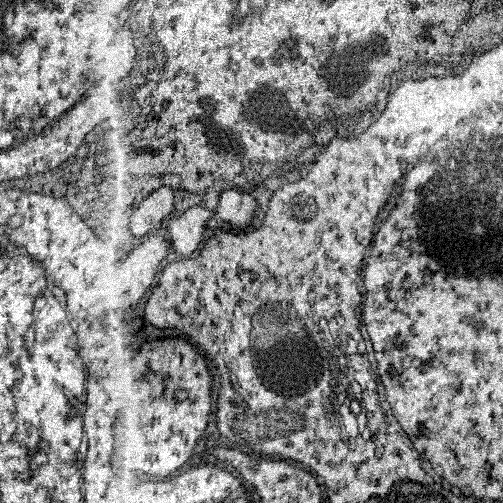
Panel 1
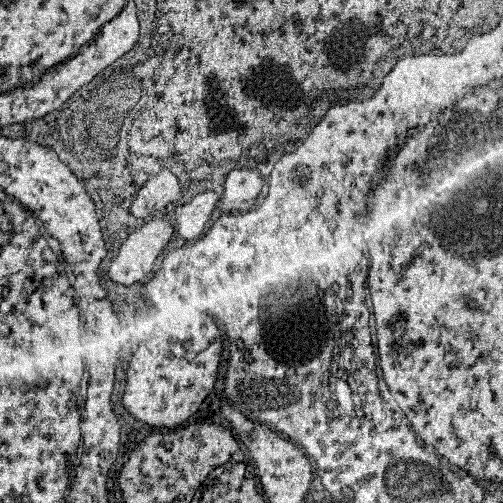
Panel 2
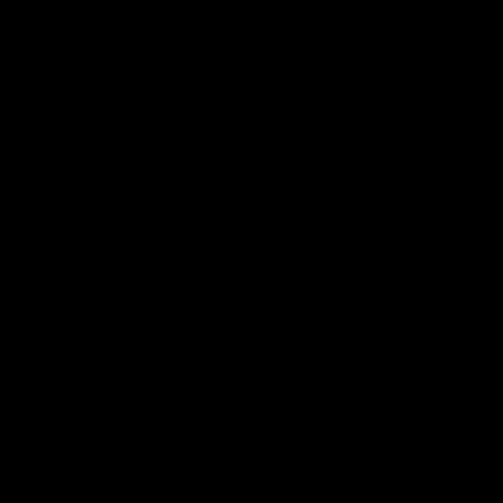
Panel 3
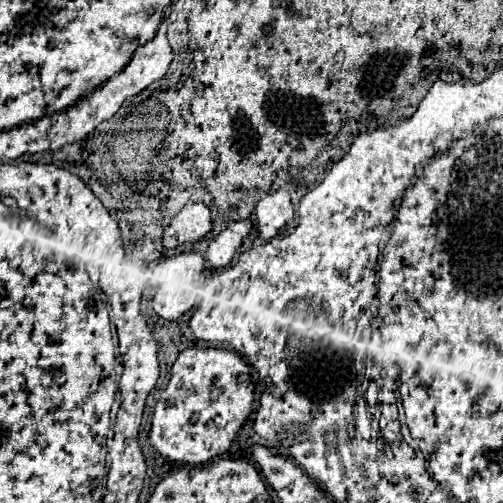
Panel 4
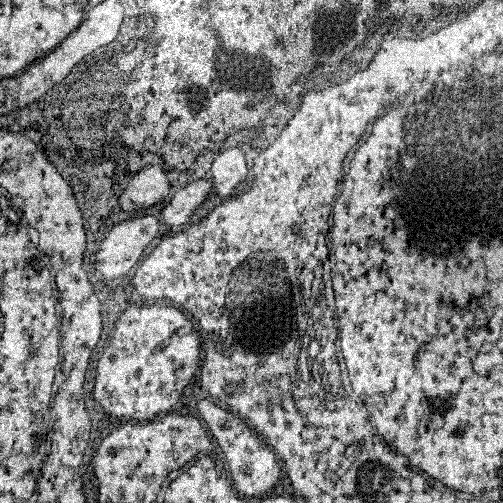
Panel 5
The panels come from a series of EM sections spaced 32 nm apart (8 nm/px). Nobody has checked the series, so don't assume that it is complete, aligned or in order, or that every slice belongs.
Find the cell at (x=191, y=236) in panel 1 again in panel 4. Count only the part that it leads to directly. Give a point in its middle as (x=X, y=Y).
(x=220, y=252)

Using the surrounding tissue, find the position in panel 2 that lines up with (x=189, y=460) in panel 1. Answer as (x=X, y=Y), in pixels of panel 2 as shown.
(x=193, y=414)

